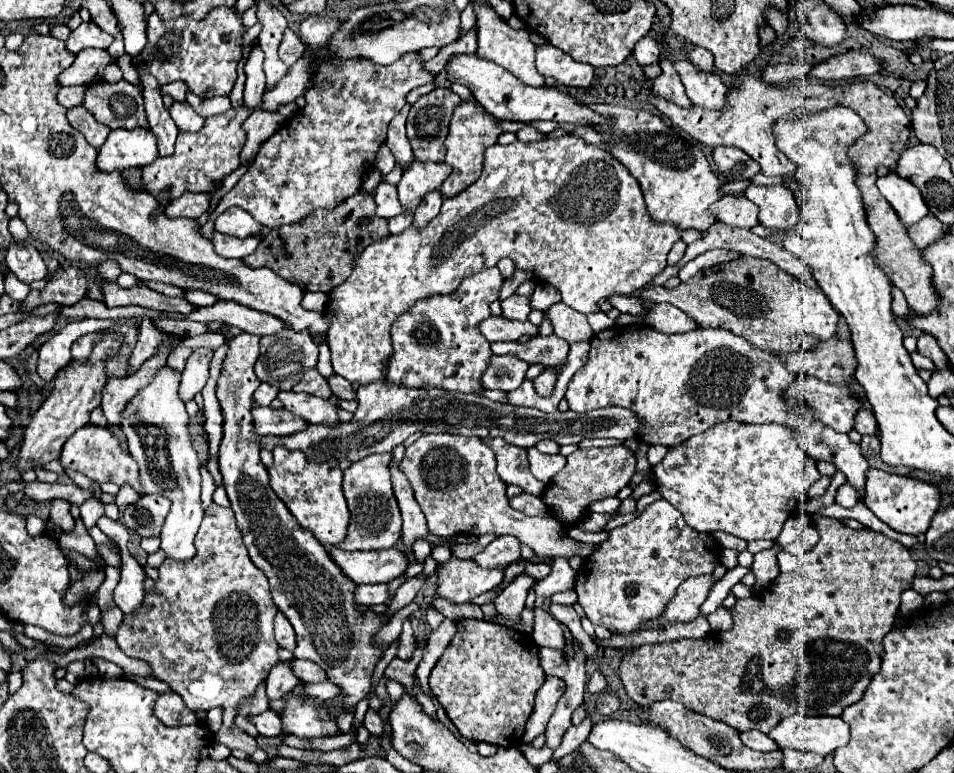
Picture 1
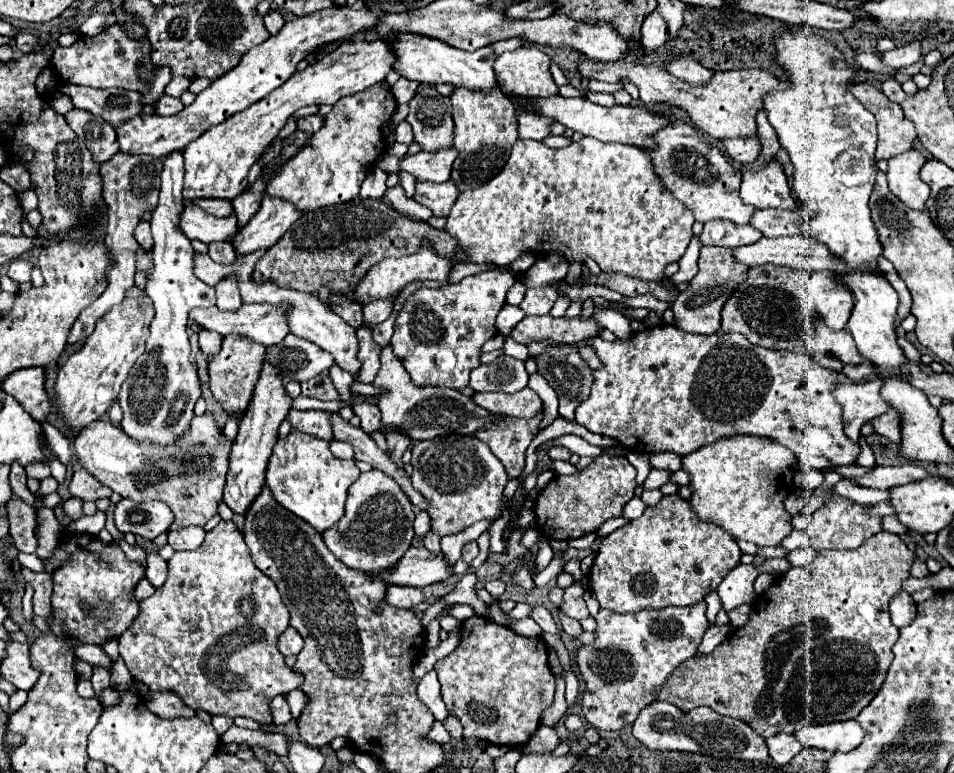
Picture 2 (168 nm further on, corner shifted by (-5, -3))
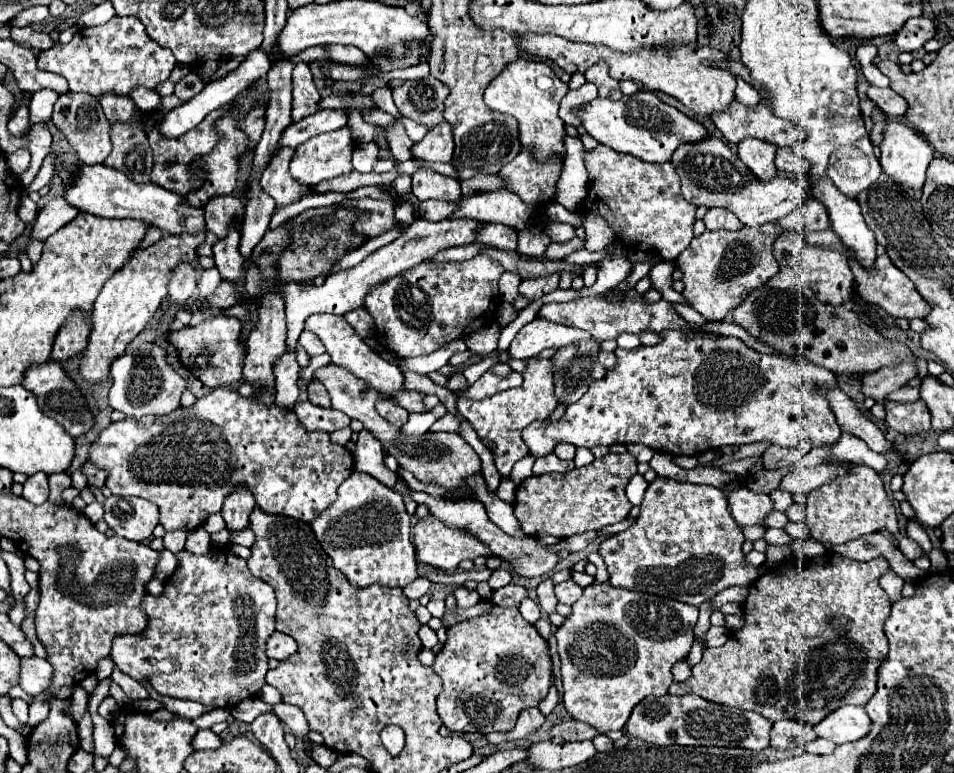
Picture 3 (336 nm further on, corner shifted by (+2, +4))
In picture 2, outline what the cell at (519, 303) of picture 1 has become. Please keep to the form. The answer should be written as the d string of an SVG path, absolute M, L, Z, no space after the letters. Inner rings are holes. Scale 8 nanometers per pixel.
M554 287L528 289L526 299L520 303L520 307L526 311L526 315L546 315L550 313L556 299L558 299L558 291Z

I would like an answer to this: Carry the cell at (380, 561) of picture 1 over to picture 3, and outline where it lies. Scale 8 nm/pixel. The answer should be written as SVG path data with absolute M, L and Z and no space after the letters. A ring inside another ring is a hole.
M427 516L413 530L417 564L427 564L445 572L455 572L461 560L489 556L489 548L463 530L445 528L437 518Z

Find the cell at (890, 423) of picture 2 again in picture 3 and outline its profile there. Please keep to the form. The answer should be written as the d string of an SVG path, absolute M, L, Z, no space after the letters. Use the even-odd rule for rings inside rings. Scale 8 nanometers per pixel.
M923 400L917 402L887 402L885 404L885 426L899 434L919 434L931 428L931 416Z

